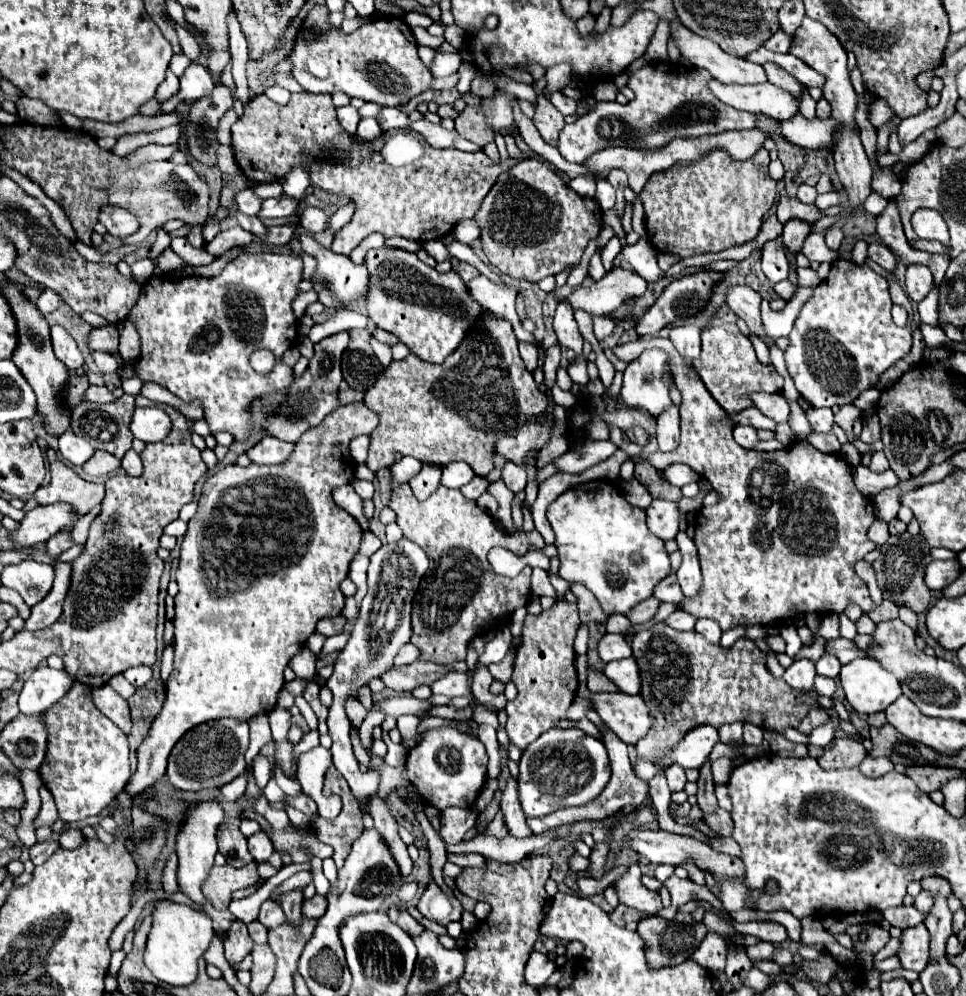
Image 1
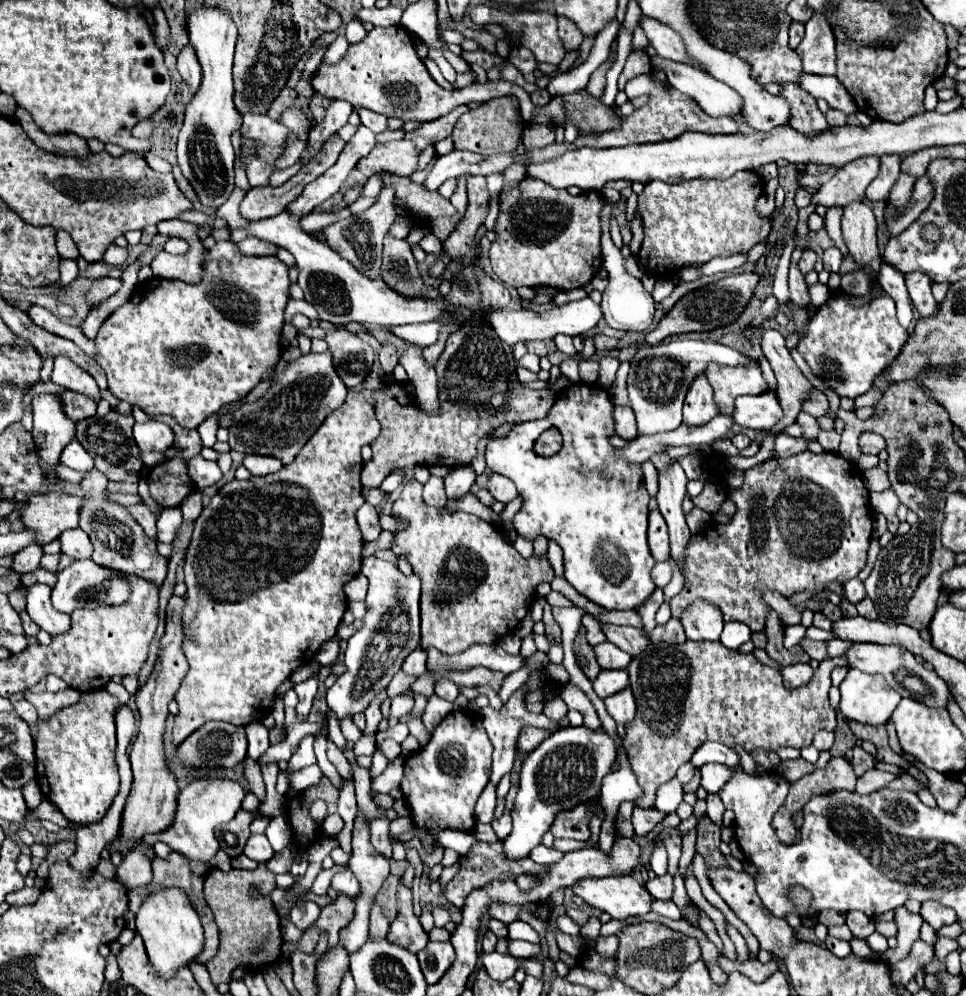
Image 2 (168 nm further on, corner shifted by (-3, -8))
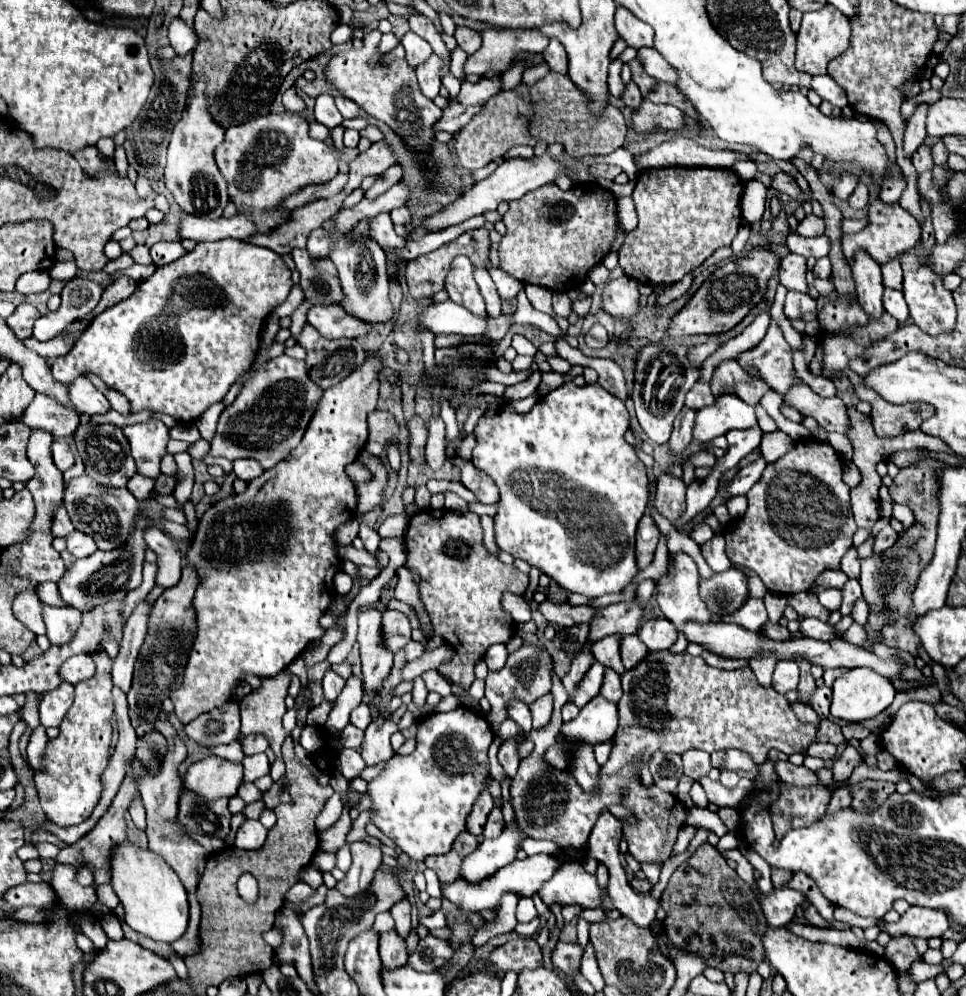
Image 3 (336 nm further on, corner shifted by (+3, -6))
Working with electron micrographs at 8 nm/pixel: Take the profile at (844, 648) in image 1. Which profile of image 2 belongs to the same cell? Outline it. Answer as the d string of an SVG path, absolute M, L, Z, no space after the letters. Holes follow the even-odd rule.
M802 638L798 642L798 646L802 646L802 650L814 658L814 660L826 660L826 642L812 642L808 638Z

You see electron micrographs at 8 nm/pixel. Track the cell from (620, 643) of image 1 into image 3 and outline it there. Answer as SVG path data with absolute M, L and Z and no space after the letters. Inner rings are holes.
M614 634L614 636L606 636L606 638L598 640L596 644L592 644L592 654L594 654L594 658L596 658L600 664L604 664L606 668L612 668L614 672L622 674L626 668L624 668L622 660L620 660L618 640L620 640L618 634Z

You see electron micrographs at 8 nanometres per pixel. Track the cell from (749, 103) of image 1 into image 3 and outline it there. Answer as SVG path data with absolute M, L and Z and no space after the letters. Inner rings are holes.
M640 48L640 50L638 50L638 60L642 62L644 70L646 70L652 78L676 86L676 82L678 82L678 72L664 60L664 56L662 56L656 48Z

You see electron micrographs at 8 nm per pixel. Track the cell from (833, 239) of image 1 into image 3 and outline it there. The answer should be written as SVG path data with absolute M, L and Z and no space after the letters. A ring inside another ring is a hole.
M822 256L816 260L816 266L814 266L814 276L816 278L822 278L822 280L828 280L830 278L830 272L832 272L832 264L830 264L830 258L828 256Z

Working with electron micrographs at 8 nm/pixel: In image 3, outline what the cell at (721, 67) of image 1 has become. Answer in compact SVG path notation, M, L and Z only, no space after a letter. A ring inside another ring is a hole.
M618 6L616 10L616 32L620 38L626 40L628 46L634 46L634 48L654 44L654 30L622 6Z

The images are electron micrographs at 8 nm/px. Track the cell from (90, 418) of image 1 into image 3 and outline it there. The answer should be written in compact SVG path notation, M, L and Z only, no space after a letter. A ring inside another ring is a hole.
M82 424L82 426L78 426L74 440L76 440L76 448L82 456L82 462L86 466L86 474L92 480L96 480L98 484L120 488L120 486L126 486L126 482L136 474L136 462L132 458L126 436L122 434L122 428L118 428L114 424L96 424L96 426Z

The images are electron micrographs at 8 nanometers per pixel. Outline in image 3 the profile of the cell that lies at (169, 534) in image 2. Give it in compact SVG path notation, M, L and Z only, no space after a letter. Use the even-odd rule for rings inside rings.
M144 528L146 544L157 554L158 584L170 588L180 582L182 557L176 544L158 528Z

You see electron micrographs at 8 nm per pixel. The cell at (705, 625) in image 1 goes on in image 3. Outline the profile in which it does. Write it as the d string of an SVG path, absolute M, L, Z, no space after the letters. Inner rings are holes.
M682 552L678 554L672 554L674 556L674 574L670 576L670 572L660 578L656 584L658 584L658 604L660 604L660 610L662 614L676 626L678 630L678 640L676 644L670 648L672 652L684 652L688 648L688 638L686 634L682 632L682 628L688 624L688 622L696 622L700 626L706 626L712 622L712 612L708 608L708 604L700 598L698 594L698 582L700 582L700 576L698 576L698 568L694 564L694 560Z

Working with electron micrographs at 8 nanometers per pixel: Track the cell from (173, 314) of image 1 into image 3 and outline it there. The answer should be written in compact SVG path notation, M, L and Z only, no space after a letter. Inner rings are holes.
M218 240L218 242L206 242L206 244L196 244L196 248L192 252L186 252L182 258L170 262L170 264L164 264L156 270L156 274L148 280L142 280L138 282L138 288L136 292L118 302L116 306L104 310L102 314L98 314L90 326L84 330L84 334L80 336L80 340L76 342L76 346L72 348L72 352L68 352L66 356L60 356L52 362L52 376L62 382L62 384L70 384L76 376L82 376L84 372L94 372L98 374L112 390L124 394L130 402L130 412L136 414L136 412L142 412L142 410L148 410L148 412L164 412L164 414L170 414L176 422L196 422L212 404L220 402L226 392L230 390L230 386L246 372L250 370L256 354L258 354L258 348L260 348L260 332L262 332L262 326L264 326L264 320L266 316L276 308L280 306L288 292L292 288L292 280L290 280L290 270L284 266L282 258L276 254L276 252L270 252L266 248L260 248L260 246L252 246L248 242L242 242L242 240Z

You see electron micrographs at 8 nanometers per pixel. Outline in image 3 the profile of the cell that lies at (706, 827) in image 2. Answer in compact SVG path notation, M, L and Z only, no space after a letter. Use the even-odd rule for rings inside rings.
M708 842L702 844L690 860L686 860L684 864L680 864L674 870L674 874L660 898L660 904L666 910L664 930L666 930L668 938L672 938L672 942L678 946L704 954L708 966L720 968L722 972L746 970L750 974L764 960L760 936L762 936L762 928L766 928L766 918L762 914L762 908L760 908L758 900L754 900L750 886L738 878L736 870L732 870L726 864L726 858L712 844L708 844Z

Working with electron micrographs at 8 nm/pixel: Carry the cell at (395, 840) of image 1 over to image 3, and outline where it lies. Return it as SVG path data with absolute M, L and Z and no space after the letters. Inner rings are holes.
M396 928L382 932L382 936L380 936L380 958L382 958L382 964L386 964L388 968L396 968L396 966L406 964L406 960L408 960L406 940L396 932Z

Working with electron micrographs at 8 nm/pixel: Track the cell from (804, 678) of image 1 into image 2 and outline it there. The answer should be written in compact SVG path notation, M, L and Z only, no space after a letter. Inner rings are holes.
M808 664L786 666L780 672L782 672L782 678L784 678L784 686L788 686L788 688L800 688L800 686L808 684L810 678L812 678L812 674L814 674Z

